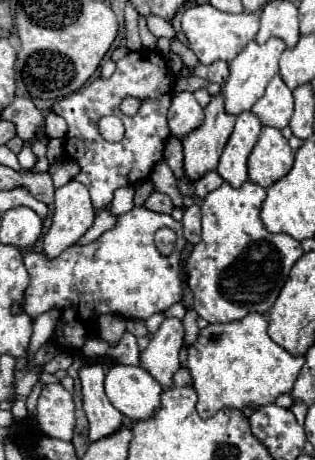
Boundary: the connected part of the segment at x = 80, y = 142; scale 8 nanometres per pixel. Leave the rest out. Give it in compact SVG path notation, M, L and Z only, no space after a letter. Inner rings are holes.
M140 49L122 57L116 63L116 71L110 79L98 77L86 87L78 89L76 93L54 103L52 111L58 113L60 117L66 117L66 123L68 123L66 153L82 167L76 179L88 187L92 205L96 209L106 209L112 201L112 193L118 187L136 185L148 179L154 165L162 161L162 151L164 151L166 139L170 137L166 113L172 99L172 85L174 85L174 75L168 69L164 57L158 51ZM128 95L148 99L144 101L144 105L134 117L126 117L120 111L120 101ZM104 115L116 115L122 119L126 127L126 135L122 141L110 143L102 139L102 135L98 133L98 121Z

